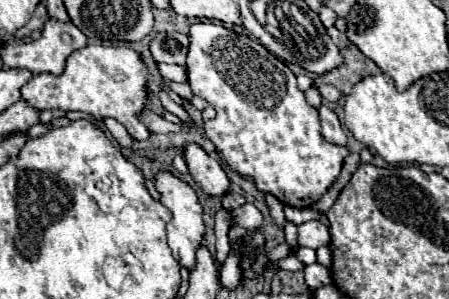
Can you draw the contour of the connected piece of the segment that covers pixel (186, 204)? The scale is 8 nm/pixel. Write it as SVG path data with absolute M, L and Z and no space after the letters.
M159 172L155 178L155 188L161 194L161 204L171 212L171 222L167 224L167 244L171 248L173 258L187 270L195 268L195 250L199 248L201 240L203 240L203 232L205 232L205 224L203 224L203 208L193 192L191 186L187 186L183 180L175 178L169 172Z

